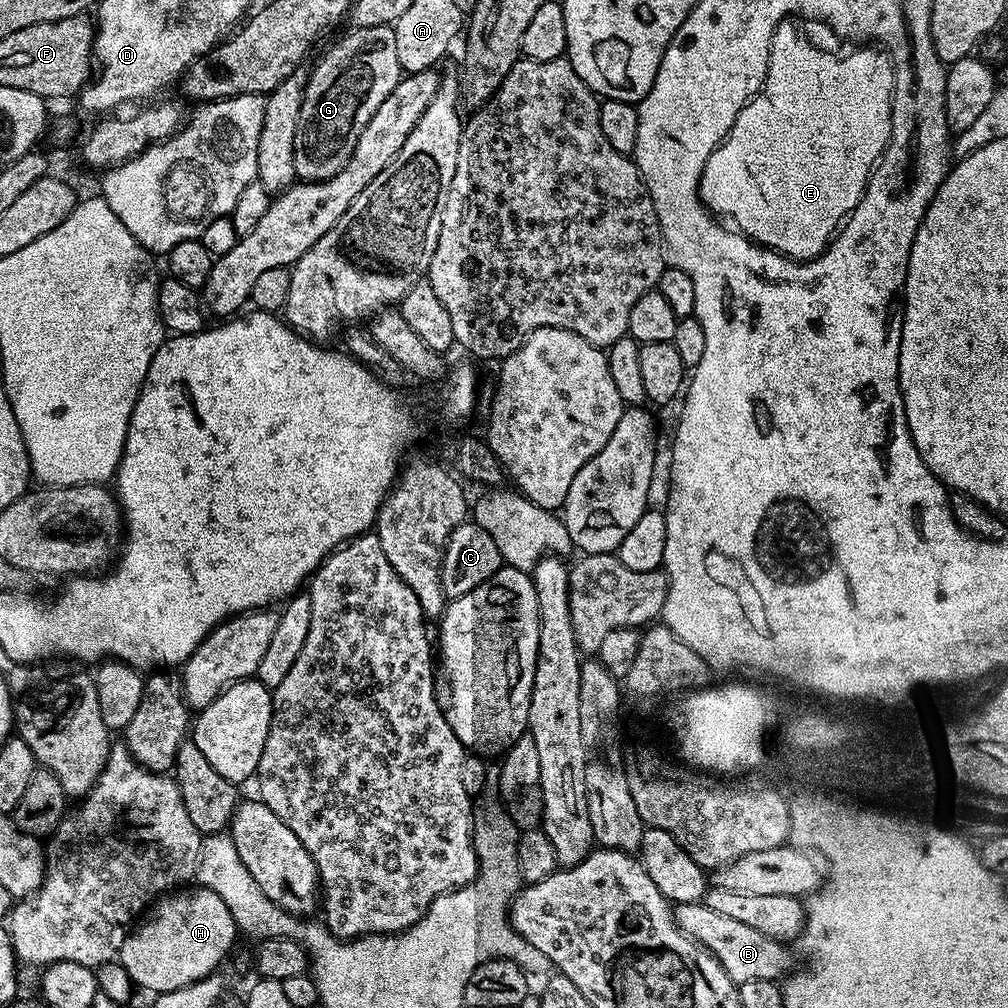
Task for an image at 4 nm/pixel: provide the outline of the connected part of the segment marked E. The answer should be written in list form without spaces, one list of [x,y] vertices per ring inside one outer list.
[[[791,19],[784,20],[774,30],[764,87],[749,100],[748,105],[738,114],[738,118],[734,118],[734,126],[727,129],[724,141],[716,145],[713,152],[708,153],[708,161],[700,179],[700,200],[703,201],[705,208],[717,217],[729,216],[733,220],[731,223],[756,244],[772,248],[792,260],[801,261],[813,260],[815,256],[824,253],[832,243],[832,237],[858,206],[868,185],[868,177],[883,156],[892,133],[892,92],[896,89],[896,72],[892,68],[892,60],[887,52],[876,46],[857,47],[860,48],[857,52],[844,57],[823,56],[814,45],[808,44],[806,37],[800,36],[799,30],[792,23]]]

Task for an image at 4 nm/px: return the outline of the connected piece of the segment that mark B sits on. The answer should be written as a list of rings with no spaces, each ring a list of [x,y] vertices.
[[[702,902],[675,905],[674,915],[676,925],[686,935],[693,936],[699,944],[709,948],[718,962],[722,962],[726,974],[730,974],[730,978],[738,986],[742,982],[755,982],[758,978],[780,982],[793,971],[792,952],[788,949],[791,947],[787,943],[772,940],[743,922],[717,914]]]

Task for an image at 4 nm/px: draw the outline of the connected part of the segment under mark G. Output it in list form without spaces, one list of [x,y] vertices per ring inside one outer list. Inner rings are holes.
[[[392,26],[352,28],[325,50],[324,57],[307,73],[294,130],[294,170],[301,181],[330,179],[341,170],[358,142],[358,134],[366,130],[366,122],[398,86],[401,75]]]

